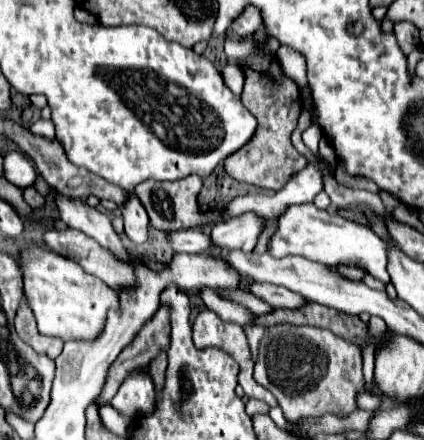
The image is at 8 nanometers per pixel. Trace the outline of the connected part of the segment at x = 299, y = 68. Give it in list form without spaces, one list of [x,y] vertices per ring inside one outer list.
[[[280,45],[280,49],[276,51],[276,59],[280,61],[282,71],[284,71],[288,77],[292,77],[292,81],[298,83],[300,91],[304,91],[304,87],[308,85],[304,57],[300,57],[300,55],[296,53],[296,49],[288,49],[286,45]]]

